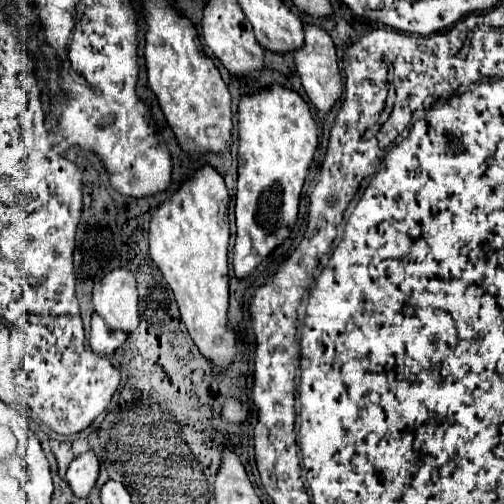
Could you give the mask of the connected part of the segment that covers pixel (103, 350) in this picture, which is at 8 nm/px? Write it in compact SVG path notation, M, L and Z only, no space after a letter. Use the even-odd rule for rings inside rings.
M101 318L91 320L91 338L89 338L89 342L91 342L91 350L95 354L109 356L125 342L127 334L125 332L109 332L101 322L103 322ZM95 330L99 330L99 334L95 334ZM99 342L103 342L103 346L99 346ZM111 346L113 346L113 352L111 352Z

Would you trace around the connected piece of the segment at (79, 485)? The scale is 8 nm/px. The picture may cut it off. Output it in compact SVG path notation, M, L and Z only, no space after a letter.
M87 450L79 454L77 458L73 458L73 462L67 468L65 480L73 488L75 496L85 498L91 492L91 488L95 486L97 476L99 476L99 460L93 450Z

